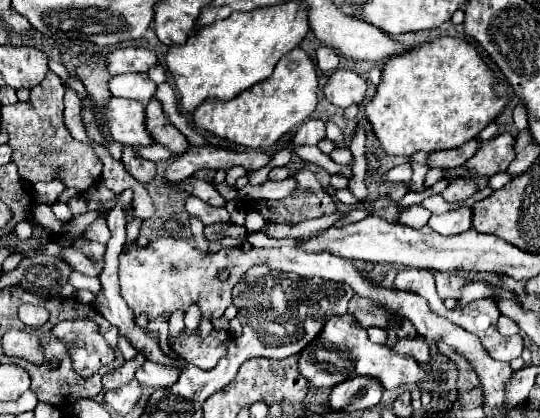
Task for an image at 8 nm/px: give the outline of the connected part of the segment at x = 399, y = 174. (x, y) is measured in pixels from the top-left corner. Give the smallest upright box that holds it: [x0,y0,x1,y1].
[385,162,413,182]

